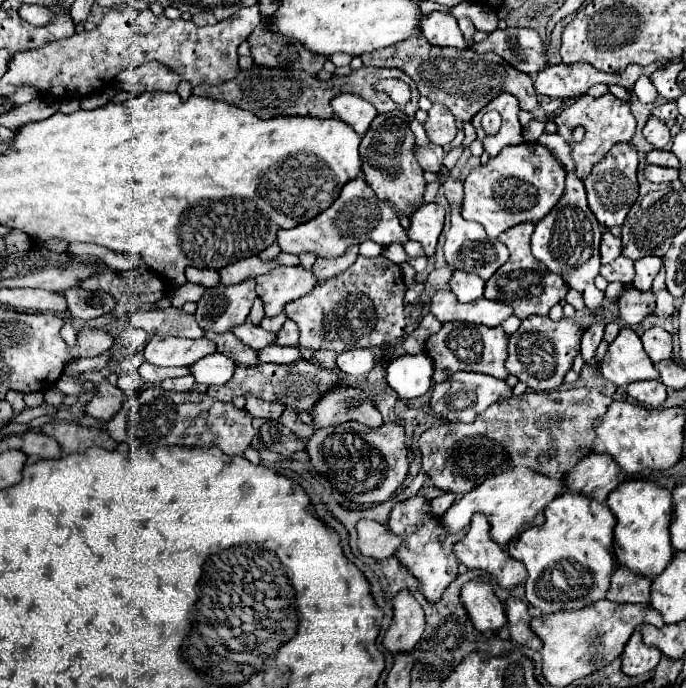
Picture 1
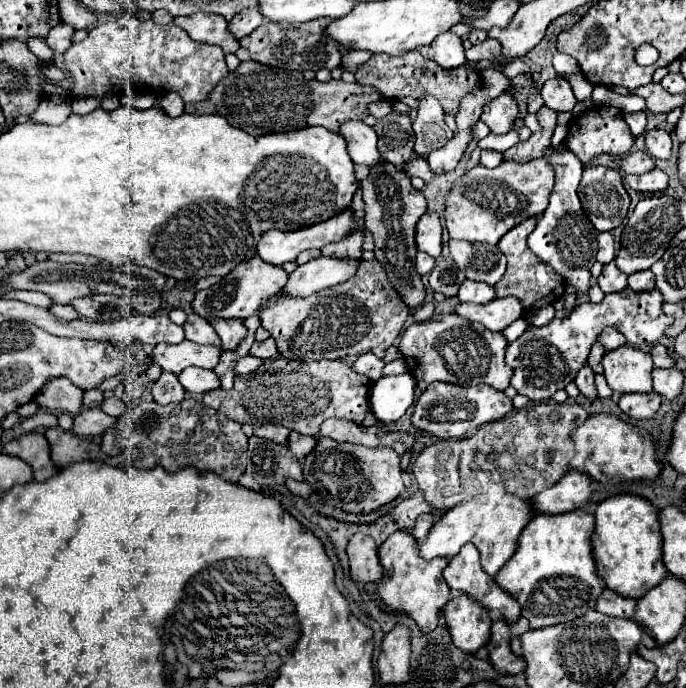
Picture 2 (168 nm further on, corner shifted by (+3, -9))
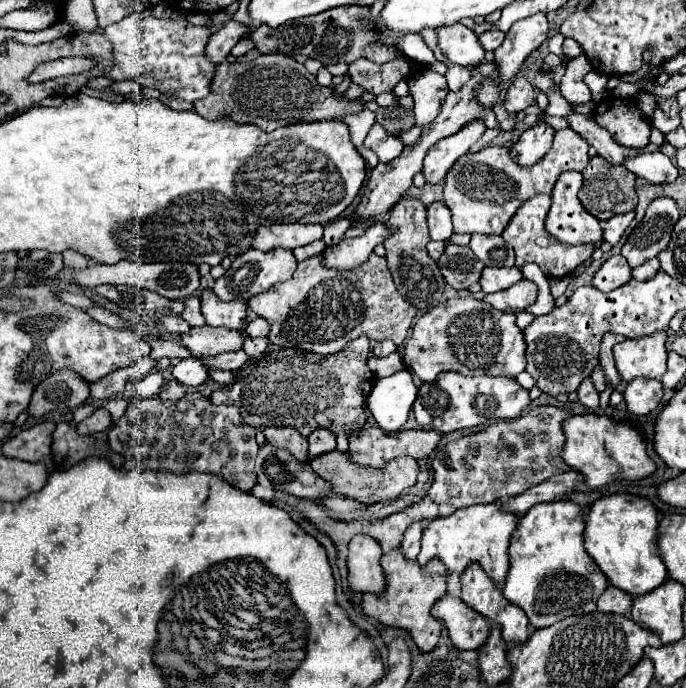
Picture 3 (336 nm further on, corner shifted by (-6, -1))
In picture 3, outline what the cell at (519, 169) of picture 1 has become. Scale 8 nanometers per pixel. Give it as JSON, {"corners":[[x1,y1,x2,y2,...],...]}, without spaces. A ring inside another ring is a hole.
{"corners":[[571,128,557,130,551,150,533,166,515,164,507,148,465,154,445,176,445,204,453,212,453,230,457,234,501,234,523,202,537,194,551,194,561,172,583,170,589,160,587,140]]}

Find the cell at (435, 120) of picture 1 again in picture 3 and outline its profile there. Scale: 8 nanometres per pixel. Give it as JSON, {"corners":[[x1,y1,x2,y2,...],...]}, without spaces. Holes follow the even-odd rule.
{"corners":[[425,70,409,78,409,94,415,98,415,122,425,126,441,114,441,106,449,94,447,80,437,72]]}

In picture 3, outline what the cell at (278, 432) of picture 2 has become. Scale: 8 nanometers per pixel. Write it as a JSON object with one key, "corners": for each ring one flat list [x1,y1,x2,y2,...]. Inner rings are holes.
{"corners":[[267,426,263,434,267,440,271,440,271,444,287,448,297,460,307,460,307,438,293,426]]}

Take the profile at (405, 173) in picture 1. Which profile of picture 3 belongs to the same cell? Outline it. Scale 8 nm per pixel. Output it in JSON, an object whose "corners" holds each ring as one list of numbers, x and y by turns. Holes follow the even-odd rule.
{"corners":[[403,196,389,212,389,220,383,222,393,232,385,238,383,246,387,250,385,258,389,262,389,270,393,274,397,290,407,298,413,306,419,310,429,310,437,304,437,300,443,294,445,280,437,268,437,262,429,258,427,254,427,242,429,242,429,230,427,230,427,206,413,196]]}

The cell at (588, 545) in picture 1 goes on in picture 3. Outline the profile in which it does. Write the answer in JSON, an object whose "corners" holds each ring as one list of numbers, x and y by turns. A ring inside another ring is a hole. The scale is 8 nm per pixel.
{"corners":[[555,500,533,506,511,538,511,568,503,586,503,596,525,610,531,626,545,628,571,614,597,610,597,600,609,586,607,576,585,550,585,508,573,500]]}

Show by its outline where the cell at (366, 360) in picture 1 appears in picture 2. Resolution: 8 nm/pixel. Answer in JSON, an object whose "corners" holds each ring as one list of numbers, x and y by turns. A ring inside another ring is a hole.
{"corners":[[360,354,358,360,354,362,354,370,368,376,372,382,382,378,382,368,384,368,384,360,380,360,374,354]]}

